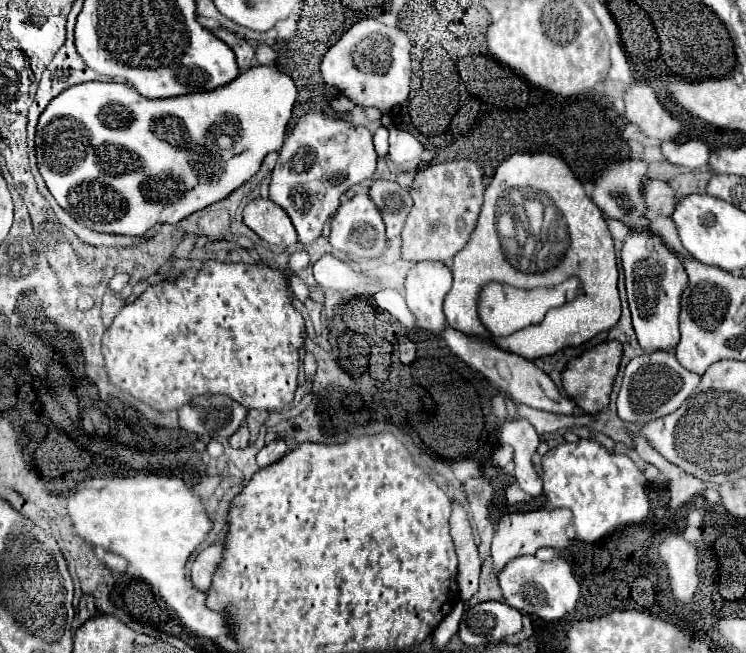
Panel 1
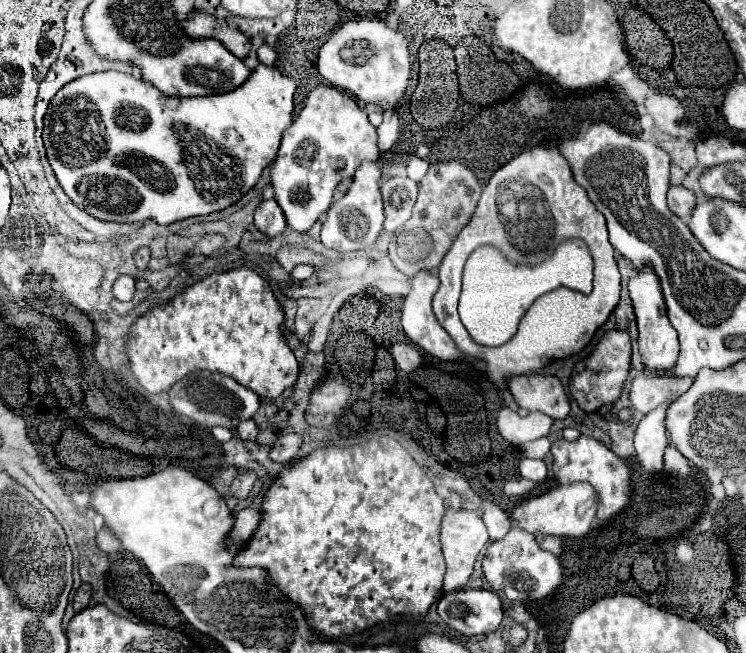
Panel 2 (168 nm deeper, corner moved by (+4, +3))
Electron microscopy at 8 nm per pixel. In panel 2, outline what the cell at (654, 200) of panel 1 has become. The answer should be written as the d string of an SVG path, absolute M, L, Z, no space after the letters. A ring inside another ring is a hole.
M680 185L668 187L668 207L676 217L686 221L690 217L690 211L694 209L694 205L696 205L696 201L694 201L692 191L688 191L686 187L680 187Z

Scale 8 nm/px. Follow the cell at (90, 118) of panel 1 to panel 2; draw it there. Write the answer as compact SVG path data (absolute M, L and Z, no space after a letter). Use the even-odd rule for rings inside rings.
M258 65L252 69L250 77L236 89L222 93L222 95L206 95L206 97L166 97L158 89L150 87L150 83L144 83L142 79L134 79L132 75L120 73L120 71L104 71L104 73L92 73L78 77L64 85L50 101L48 111L44 115L44 147L48 163L64 189L64 193L70 197L70 201L84 209L88 215L100 219L100 221L112 221L112 223L142 223L142 221L156 221L160 225L170 225L174 221L194 217L194 215L208 215L214 211L220 211L232 203L236 203L260 177L262 169L274 161L274 155L280 147L282 133L292 125L292 111L294 111L294 95L296 84L293 79L282 75L276 67Z

